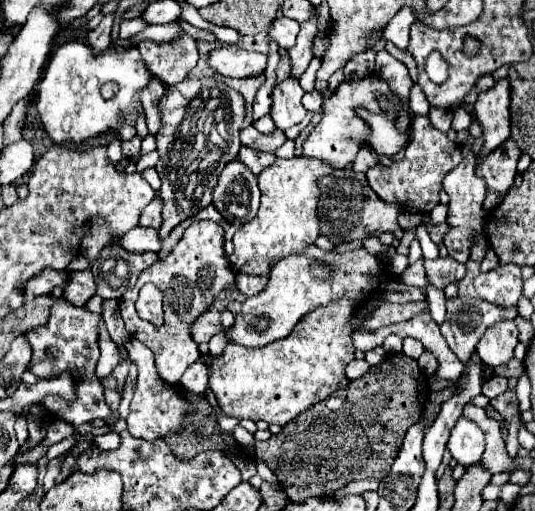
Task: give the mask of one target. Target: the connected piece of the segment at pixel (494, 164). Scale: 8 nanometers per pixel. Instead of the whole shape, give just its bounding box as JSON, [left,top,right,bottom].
[477,138,519,210]

